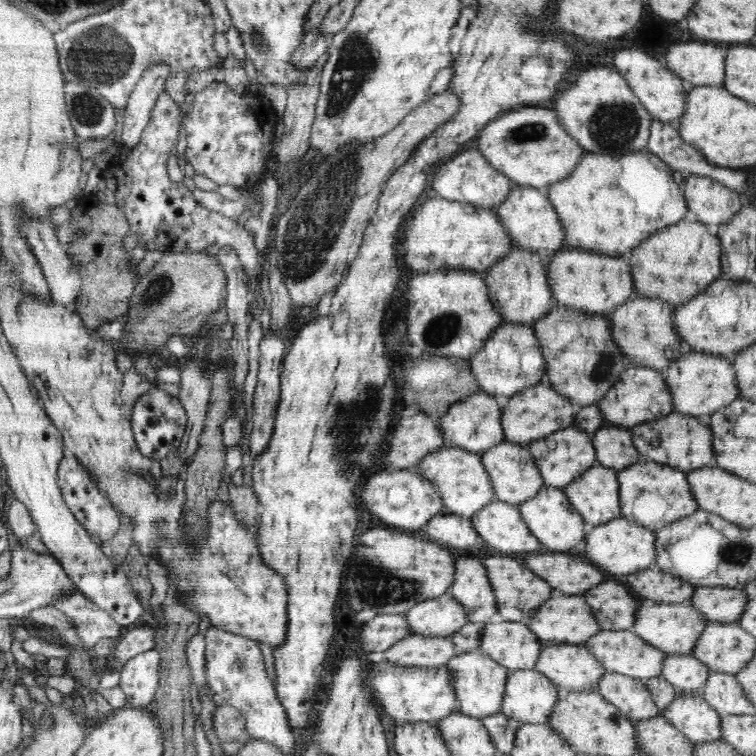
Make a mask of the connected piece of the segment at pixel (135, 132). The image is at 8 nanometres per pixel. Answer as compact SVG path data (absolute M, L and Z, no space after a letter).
M165 62L152 64L144 70L144 76L134 86L127 106L123 109L120 145L131 149L140 142L144 130L149 129L152 110L157 104L158 96L165 92L164 81L169 76L169 68Z

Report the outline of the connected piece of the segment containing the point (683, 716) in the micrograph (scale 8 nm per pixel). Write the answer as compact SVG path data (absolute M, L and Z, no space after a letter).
M699 694L678 695L660 713L694 744L721 738L721 715Z

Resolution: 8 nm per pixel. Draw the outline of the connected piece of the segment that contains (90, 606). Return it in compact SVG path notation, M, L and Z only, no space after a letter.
M77 589L63 599L56 599L52 606L62 611L68 620L74 622L84 648L90 652L98 639L110 637L118 641L125 631L108 612Z

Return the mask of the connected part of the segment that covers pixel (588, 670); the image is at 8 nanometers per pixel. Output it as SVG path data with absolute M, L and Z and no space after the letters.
M543 645L535 669L553 682L558 692L595 690L606 670L582 645Z

